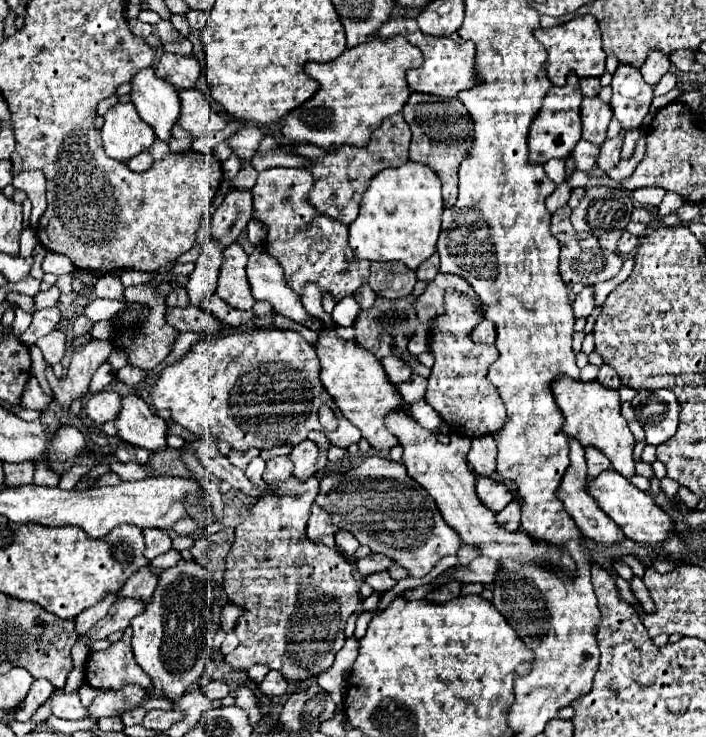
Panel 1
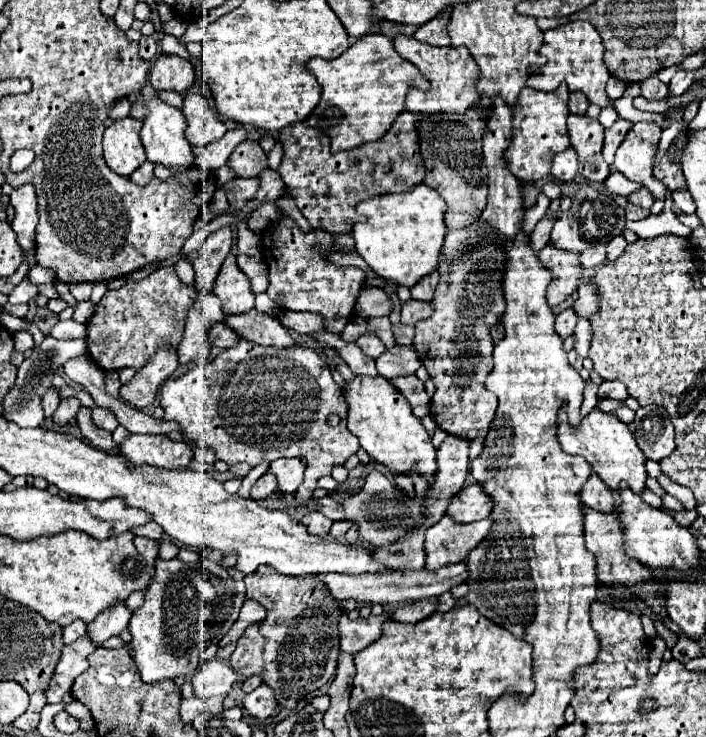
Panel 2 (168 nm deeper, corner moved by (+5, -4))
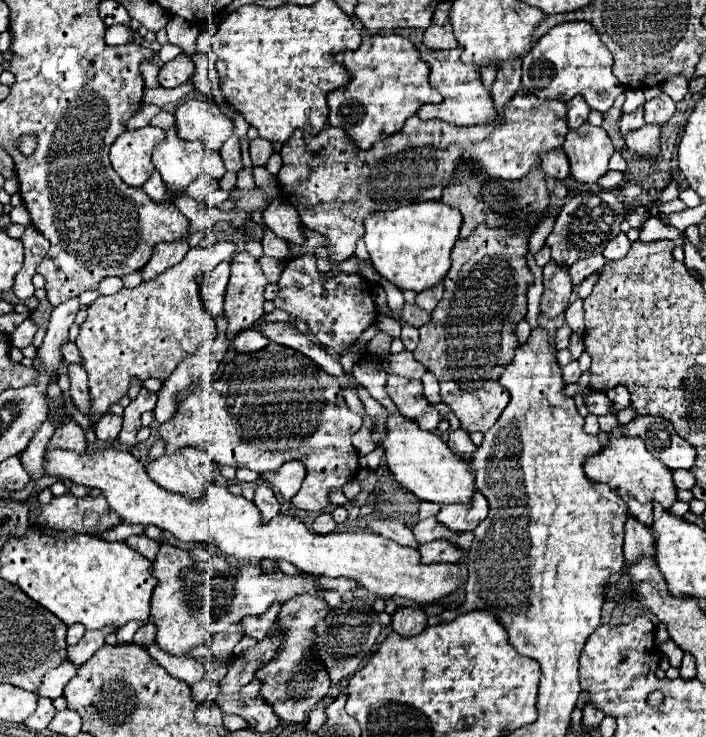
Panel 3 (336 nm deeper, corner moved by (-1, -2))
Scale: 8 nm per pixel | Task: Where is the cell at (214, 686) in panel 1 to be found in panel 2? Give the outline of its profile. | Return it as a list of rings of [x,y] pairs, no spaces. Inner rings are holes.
[[[210,660],[210,662],[202,662],[202,666],[192,678],[192,684],[194,684],[196,696],[212,698],[212,696],[228,694],[236,680],[238,676],[230,664],[222,660]]]

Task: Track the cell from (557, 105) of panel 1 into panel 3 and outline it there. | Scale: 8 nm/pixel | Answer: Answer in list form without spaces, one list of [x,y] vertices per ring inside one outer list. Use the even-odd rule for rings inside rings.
[[[520,88],[510,104],[506,104],[504,122],[502,124],[484,124],[484,126],[452,126],[442,120],[422,120],[416,114],[406,120],[400,132],[394,136],[388,136],[386,140],[374,144],[370,150],[360,150],[354,144],[350,144],[346,132],[342,128],[326,126],[320,134],[312,136],[306,130],[296,130],[284,144],[282,144],[282,168],[278,172],[278,180],[284,190],[284,198],[288,204],[292,204],[302,222],[324,234],[330,240],[330,260],[340,262],[350,256],[354,256],[354,248],[358,238],[364,234],[362,220],[376,210],[394,210],[398,206],[406,206],[412,202],[424,202],[424,200],[440,200],[442,188],[450,182],[450,176],[462,158],[470,158],[478,164],[484,172],[504,178],[504,180],[516,180],[524,178],[532,168],[538,168],[542,164],[542,154],[550,152],[554,148],[560,148],[564,144],[568,132],[566,124],[566,102],[562,100],[540,100],[538,96],[526,92],[526,88]]]

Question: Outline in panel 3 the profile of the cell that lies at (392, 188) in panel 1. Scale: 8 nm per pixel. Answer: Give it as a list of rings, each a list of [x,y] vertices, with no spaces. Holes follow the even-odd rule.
[[[434,200],[414,202],[388,212],[372,212],[364,220],[364,242],[380,276],[400,290],[422,292],[444,280],[450,270],[450,252],[458,240],[462,216],[456,208]]]

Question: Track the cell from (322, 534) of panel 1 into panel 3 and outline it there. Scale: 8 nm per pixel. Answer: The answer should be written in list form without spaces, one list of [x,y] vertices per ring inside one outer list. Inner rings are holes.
[[[330,512],[320,514],[320,516],[314,520],[312,530],[314,530],[314,532],[318,532],[318,534],[332,534],[332,532],[336,530],[336,522],[334,522],[332,514],[330,514]]]

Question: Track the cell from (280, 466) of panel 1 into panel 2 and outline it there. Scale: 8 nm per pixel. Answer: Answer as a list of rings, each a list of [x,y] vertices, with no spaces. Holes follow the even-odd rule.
[[[266,472],[266,474],[252,486],[250,498],[252,498],[252,500],[264,500],[264,498],[268,498],[274,490],[276,490],[276,478],[274,478],[274,474]]]

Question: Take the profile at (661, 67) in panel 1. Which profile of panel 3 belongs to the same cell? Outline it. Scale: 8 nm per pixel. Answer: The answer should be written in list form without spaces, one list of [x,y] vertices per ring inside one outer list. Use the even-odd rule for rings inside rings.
[[[664,92],[644,104],[648,124],[664,124],[664,122],[668,122],[668,118],[674,114],[674,110],[676,110],[676,102]]]

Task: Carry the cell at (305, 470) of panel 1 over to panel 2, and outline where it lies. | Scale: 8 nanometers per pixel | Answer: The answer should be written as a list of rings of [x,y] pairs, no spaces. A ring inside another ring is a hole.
[[[278,458],[270,464],[268,472],[276,476],[278,490],[282,494],[294,494],[304,478],[306,460],[304,458]]]

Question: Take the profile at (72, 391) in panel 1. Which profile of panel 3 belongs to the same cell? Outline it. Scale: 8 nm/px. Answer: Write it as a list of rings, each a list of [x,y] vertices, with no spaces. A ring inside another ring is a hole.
[[[68,420],[60,424],[52,440],[48,442],[48,448],[66,448],[66,450],[82,452],[82,448],[86,448],[86,438],[82,428],[76,424],[76,420]]]

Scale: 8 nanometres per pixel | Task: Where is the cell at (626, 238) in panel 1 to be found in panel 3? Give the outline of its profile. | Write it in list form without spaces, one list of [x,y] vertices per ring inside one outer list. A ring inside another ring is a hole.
[[[620,232],[614,240],[610,240],[608,244],[606,244],[606,248],[604,248],[604,258],[606,260],[620,260],[620,258],[624,258],[626,254],[628,254],[628,250],[630,250],[630,240],[628,240],[628,236],[624,234],[624,232]]]

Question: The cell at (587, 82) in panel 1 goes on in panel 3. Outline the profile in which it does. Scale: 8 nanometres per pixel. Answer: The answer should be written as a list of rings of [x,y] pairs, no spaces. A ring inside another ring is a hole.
[[[574,96],[572,100],[568,100],[568,126],[570,128],[578,128],[580,124],[584,124],[588,114],[590,114],[590,106],[586,104],[582,96]]]

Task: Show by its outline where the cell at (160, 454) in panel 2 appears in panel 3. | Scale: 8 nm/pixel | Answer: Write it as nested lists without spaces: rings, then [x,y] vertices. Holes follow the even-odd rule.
[[[178,448],[174,454],[164,454],[160,458],[146,458],[144,468],[158,486],[170,492],[184,494],[190,500],[198,500],[198,496],[202,496],[202,492],[206,490],[206,484],[214,480],[214,462],[210,460],[210,456],[206,456],[206,452],[198,448]]]

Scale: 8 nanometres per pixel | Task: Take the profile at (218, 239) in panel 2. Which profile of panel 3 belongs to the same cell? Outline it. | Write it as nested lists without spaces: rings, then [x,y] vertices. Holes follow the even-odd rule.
[[[220,262],[214,270],[210,270],[206,274],[204,282],[200,284],[202,304],[212,318],[216,318],[222,312],[228,276],[230,276],[230,262]]]

